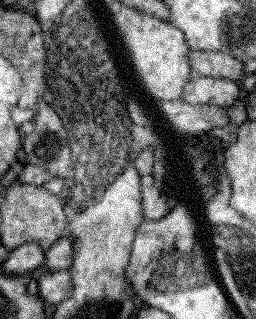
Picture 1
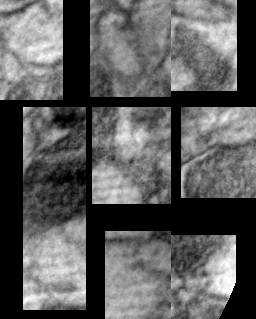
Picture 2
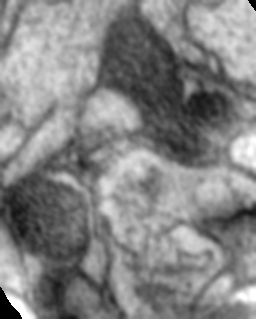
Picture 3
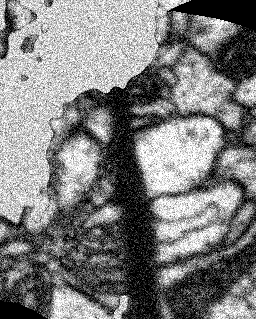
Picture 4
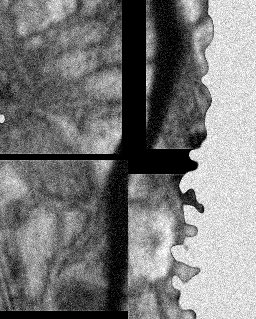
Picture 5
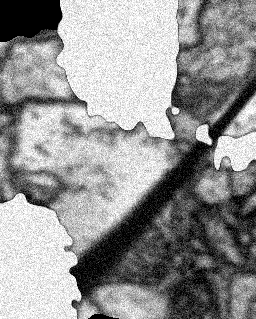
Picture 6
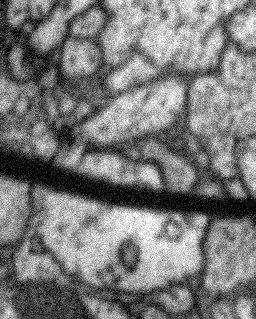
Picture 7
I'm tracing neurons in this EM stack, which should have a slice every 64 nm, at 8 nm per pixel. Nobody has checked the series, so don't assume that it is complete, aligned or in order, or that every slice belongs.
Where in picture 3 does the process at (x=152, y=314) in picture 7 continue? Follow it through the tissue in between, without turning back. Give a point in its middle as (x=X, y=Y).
(x=225, y=283)

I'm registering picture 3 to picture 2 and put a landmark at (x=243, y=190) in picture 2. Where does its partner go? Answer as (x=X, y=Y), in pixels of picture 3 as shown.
(x=42, y=237)

